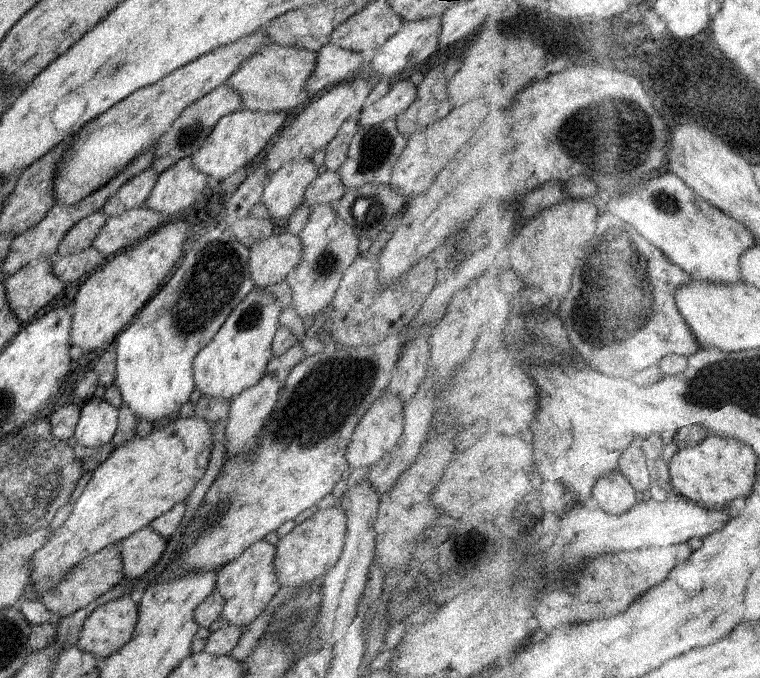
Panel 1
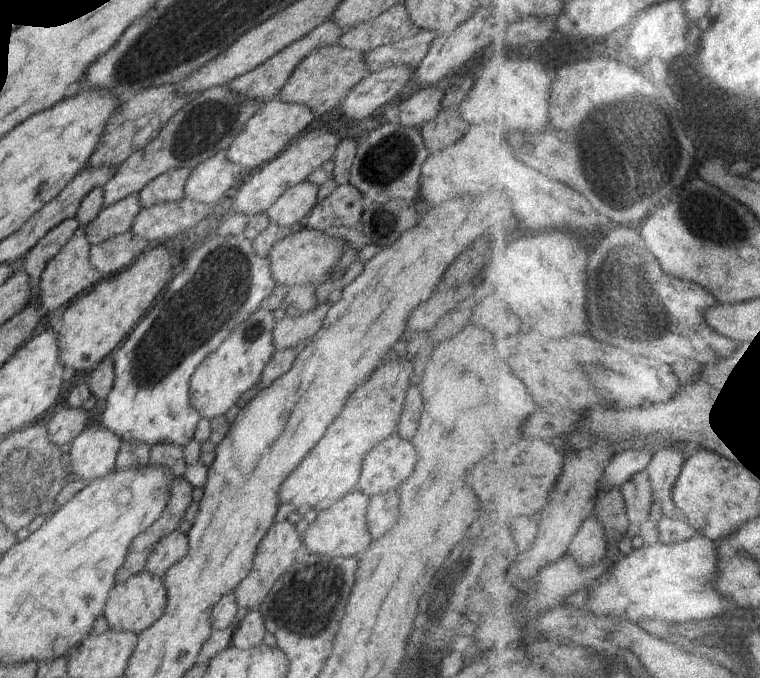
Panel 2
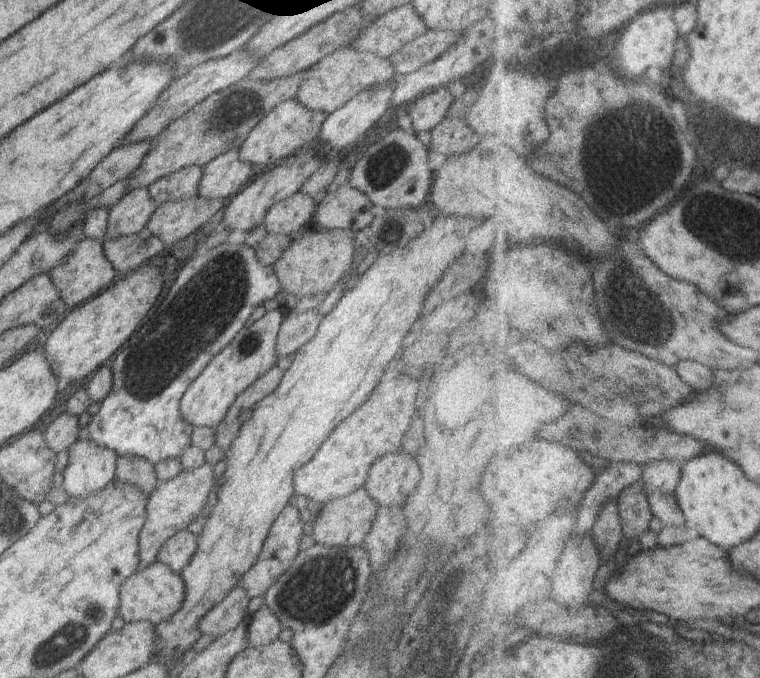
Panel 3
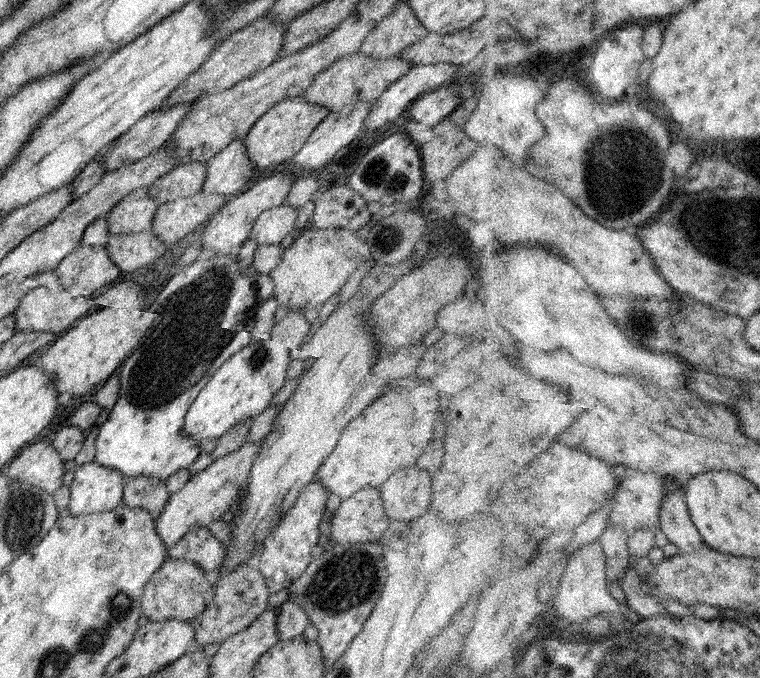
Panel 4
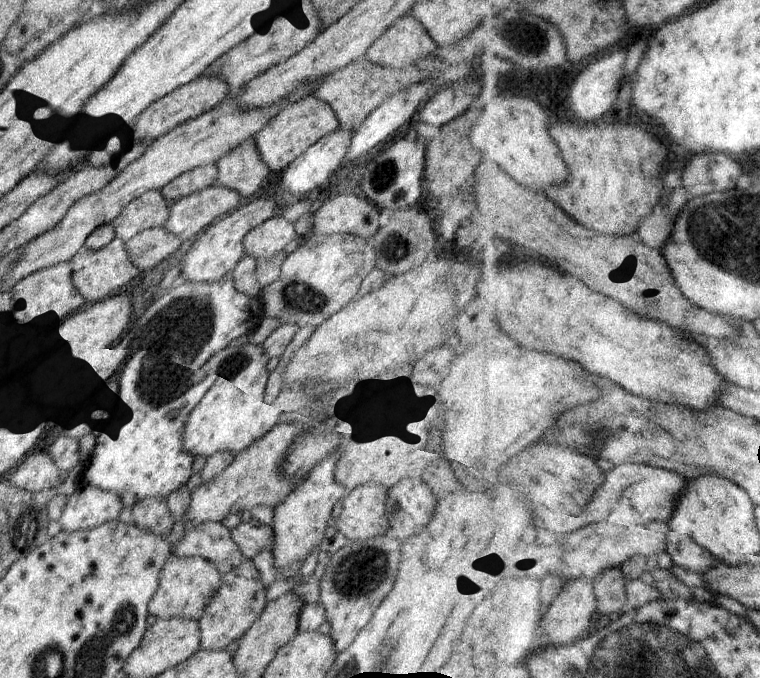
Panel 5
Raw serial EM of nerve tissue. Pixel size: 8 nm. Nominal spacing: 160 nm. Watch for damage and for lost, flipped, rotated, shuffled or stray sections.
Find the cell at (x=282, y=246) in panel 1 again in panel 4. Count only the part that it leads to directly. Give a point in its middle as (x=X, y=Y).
(x=318, y=265)

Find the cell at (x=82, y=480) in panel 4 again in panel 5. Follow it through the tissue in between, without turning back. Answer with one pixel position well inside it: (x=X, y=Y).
(x=88, y=507)

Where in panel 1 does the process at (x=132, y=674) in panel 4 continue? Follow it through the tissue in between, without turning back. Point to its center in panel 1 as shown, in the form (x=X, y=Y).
(x=73, y=663)

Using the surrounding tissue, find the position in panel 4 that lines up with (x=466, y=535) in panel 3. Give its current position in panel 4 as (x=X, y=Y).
(x=476, y=537)

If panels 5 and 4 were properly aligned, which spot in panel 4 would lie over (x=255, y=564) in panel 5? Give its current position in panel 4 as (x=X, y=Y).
(x=255, y=563)

